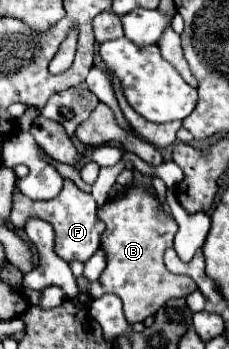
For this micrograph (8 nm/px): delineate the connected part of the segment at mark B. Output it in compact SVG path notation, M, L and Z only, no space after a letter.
M128 188L122 198L108 200L102 208L98 208L98 218L106 224L102 238L108 264L98 282L78 280L78 288L90 298L102 298L108 292L120 296L128 324L136 324L156 314L164 302L172 298L186 298L196 290L194 280L172 274L164 266L164 250L172 248L178 226L174 218L160 210L156 196L144 192L142 188Z

